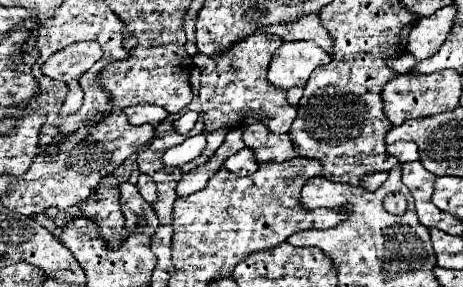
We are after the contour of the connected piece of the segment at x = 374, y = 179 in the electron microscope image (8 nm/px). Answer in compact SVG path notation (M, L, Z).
M381 171L381 173L371 173L365 181L363 181L363 187L369 189L369 191L375 191L383 181L387 179L387 171Z

